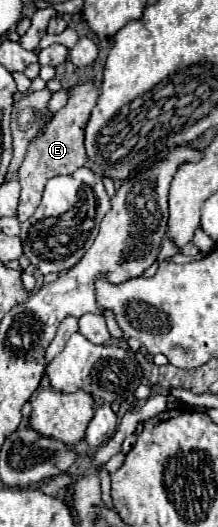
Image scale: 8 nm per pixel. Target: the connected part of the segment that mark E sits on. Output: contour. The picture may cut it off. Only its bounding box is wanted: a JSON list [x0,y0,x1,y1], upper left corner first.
[17,81,99,221]

